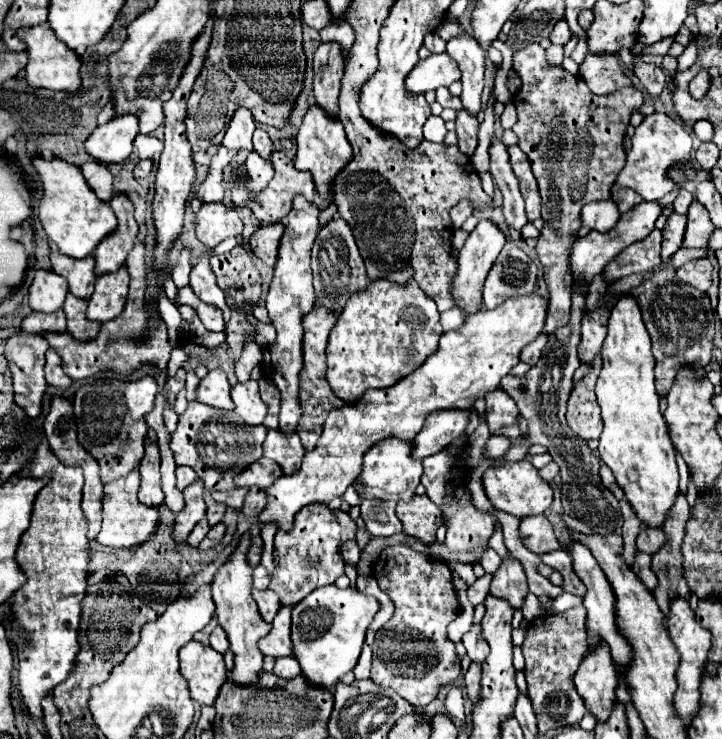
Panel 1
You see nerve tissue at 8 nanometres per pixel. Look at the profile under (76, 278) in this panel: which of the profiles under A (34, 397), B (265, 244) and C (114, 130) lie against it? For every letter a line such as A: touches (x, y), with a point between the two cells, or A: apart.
A: apart
B: apart
C: apart

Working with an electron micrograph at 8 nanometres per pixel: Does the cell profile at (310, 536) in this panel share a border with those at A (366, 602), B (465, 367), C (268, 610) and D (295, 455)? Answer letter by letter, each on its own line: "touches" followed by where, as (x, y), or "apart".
A: touches (311, 592)
B: touches (298, 511)
C: touches (276, 594)
D: apart

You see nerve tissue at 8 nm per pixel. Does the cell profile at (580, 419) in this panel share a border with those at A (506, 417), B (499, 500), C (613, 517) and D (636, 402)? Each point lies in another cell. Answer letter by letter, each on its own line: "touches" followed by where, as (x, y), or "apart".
A: apart
B: apart
C: touches (567, 420)
D: touches (600, 415)

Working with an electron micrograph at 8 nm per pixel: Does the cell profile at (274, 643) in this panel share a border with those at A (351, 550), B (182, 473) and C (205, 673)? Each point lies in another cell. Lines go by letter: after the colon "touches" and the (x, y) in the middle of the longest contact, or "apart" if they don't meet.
A: apart
B: apart
C: apart

